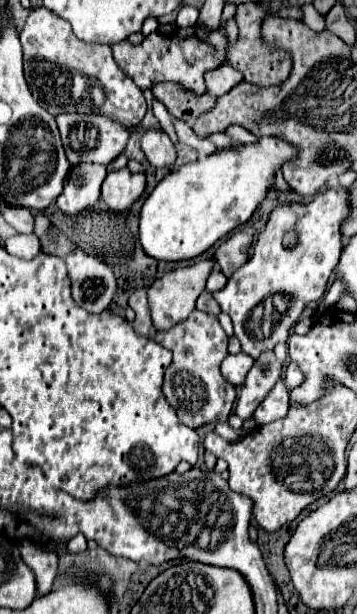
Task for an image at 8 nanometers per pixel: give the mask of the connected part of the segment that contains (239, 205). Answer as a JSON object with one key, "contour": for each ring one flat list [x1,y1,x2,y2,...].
{"contour":[[258,139,254,145,226,149,168,173,140,209,138,239,144,253,158,261,188,261,198,257,234,227,250,219,270,189,274,171,280,169,284,159,292,159,292,155,296,155,296,149,280,143,280,139]]}

